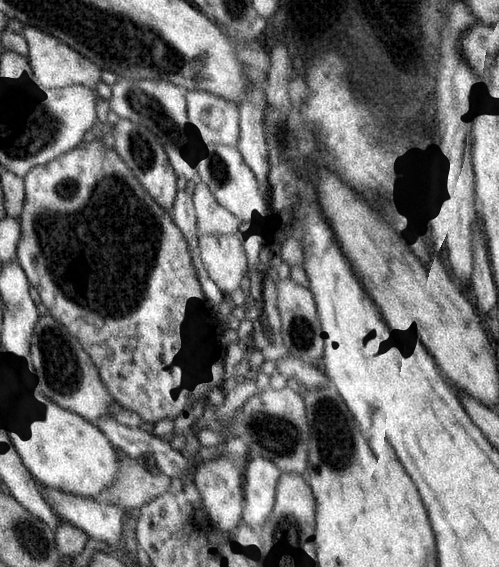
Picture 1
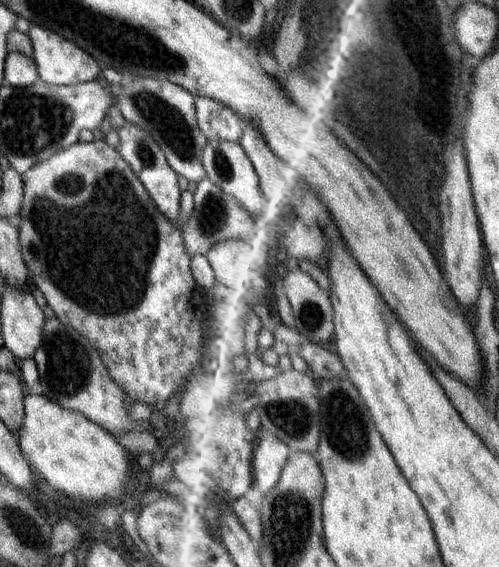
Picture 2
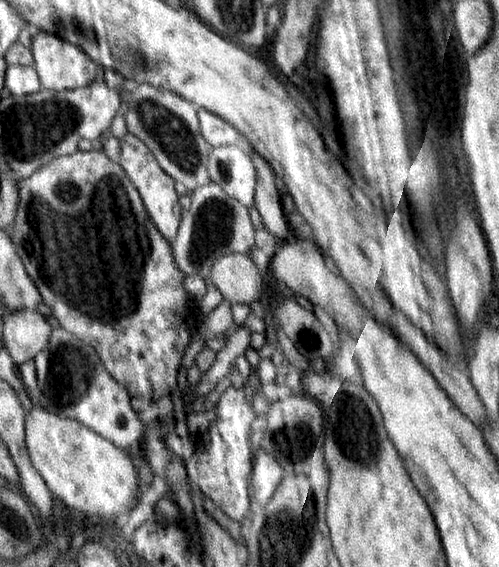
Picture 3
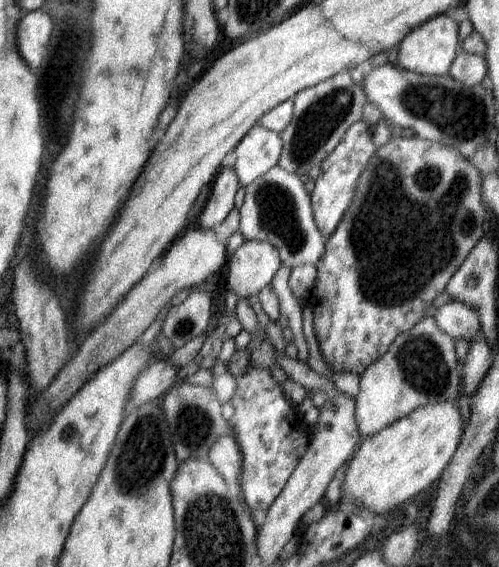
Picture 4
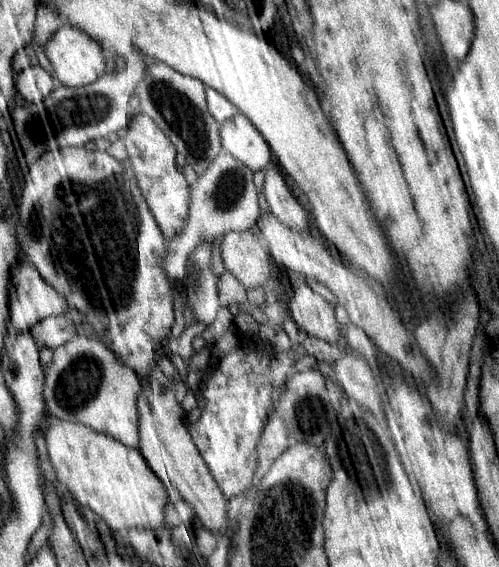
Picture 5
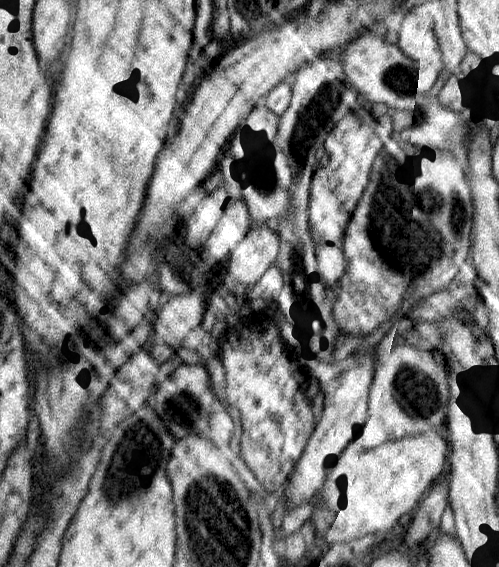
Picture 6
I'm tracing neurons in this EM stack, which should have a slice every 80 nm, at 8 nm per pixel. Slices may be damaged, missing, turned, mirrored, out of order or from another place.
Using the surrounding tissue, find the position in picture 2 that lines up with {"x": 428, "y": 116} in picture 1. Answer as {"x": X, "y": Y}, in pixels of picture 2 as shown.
{"x": 434, "y": 97}

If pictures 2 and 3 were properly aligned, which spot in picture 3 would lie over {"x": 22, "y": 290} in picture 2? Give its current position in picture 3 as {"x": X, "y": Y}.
{"x": 20, "y": 297}

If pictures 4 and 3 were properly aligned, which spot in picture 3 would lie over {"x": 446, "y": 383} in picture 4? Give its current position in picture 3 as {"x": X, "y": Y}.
{"x": 48, "y": 398}

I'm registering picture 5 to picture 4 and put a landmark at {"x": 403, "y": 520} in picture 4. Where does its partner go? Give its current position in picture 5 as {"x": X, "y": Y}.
{"x": 97, "y": 531}

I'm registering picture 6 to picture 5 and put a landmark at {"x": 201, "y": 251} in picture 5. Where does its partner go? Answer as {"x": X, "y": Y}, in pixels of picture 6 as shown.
{"x": 299, "y": 247}

